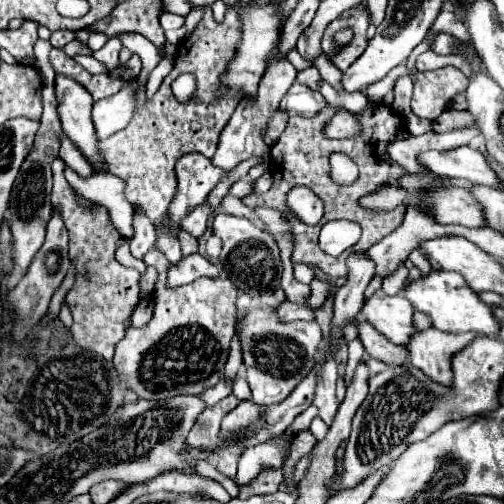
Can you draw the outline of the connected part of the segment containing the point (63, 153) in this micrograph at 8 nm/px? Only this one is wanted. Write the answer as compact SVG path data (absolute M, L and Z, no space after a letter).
M64 133L60 135L60 139L62 139L62 147L60 147L60 157L62 157L62 161L64 161L68 167L72 167L82 179L92 177L92 175L94 175L94 169L90 169L90 163L86 161L86 157L80 155L80 151L70 143L70 139L68 139Z

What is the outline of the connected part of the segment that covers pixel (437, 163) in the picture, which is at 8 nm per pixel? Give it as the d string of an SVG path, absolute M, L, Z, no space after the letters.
M456 147L450 151L424 151L418 155L422 167L440 177L468 179L478 185L498 187L498 177L486 163L484 155L470 147Z

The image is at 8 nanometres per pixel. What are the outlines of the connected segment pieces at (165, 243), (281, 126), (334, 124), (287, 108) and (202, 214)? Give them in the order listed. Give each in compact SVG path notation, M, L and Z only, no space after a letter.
M158 231L158 249L166 253L166 257L170 259L170 263L178 263L180 257L182 257L182 253L178 249L178 241L172 239L170 235L162 233L162 231Z
M276 111L276 115L272 117L274 121L270 121L270 127L266 131L266 143L274 145L278 141L278 137L282 135L282 131L286 129L286 123L288 123L288 117L282 115L282 111Z
M338 107L334 117L330 121L326 121L324 135L328 139L346 139L346 137L358 135L360 127L362 127L362 123L358 123L358 117L352 111L348 111L346 107Z
M294 83L290 87L290 91L286 93L286 97L280 103L280 109L288 115L302 115L302 117L314 117L318 115L324 107L326 107L326 99L322 97L322 93L318 91L310 91L310 87L302 85L302 83Z
M206 205L196 207L196 211L188 213L188 217L182 221L182 229L188 231L188 233L192 233L194 237L200 237L206 231L206 221L208 221L210 213L212 211Z

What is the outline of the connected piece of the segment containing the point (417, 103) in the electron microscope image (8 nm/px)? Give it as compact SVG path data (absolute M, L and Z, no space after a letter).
M456 67L418 73L412 95L412 111L420 119L434 121L448 109L450 101L466 91L466 75Z

